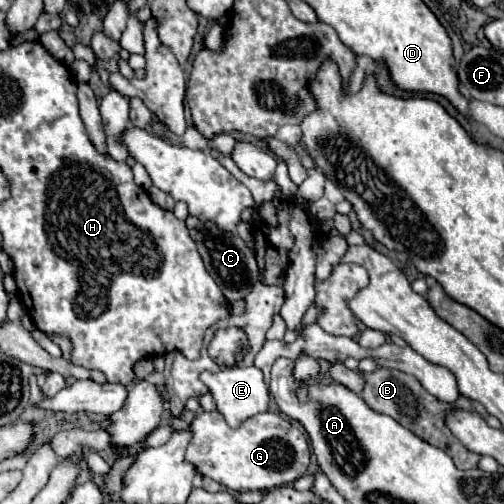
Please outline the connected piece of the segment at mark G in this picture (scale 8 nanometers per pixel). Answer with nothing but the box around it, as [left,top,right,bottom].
[186,412,310,490]

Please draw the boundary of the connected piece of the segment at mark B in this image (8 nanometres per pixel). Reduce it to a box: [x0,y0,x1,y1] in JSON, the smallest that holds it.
[362,368,480,470]

